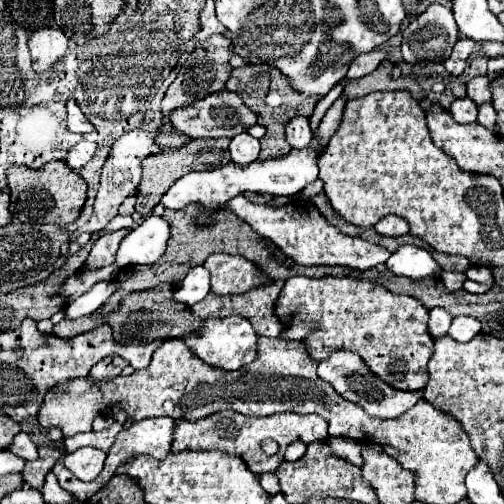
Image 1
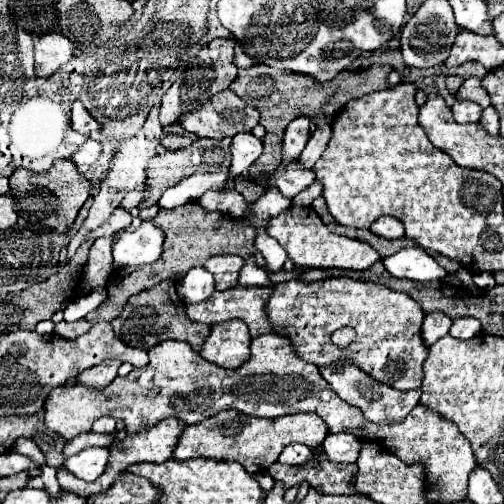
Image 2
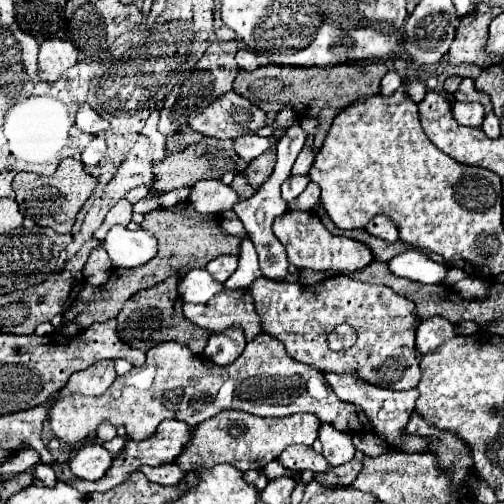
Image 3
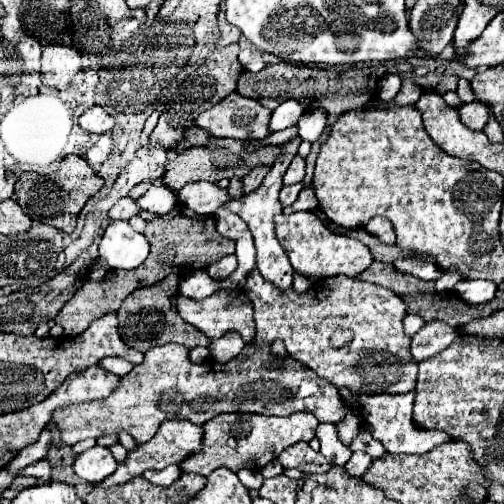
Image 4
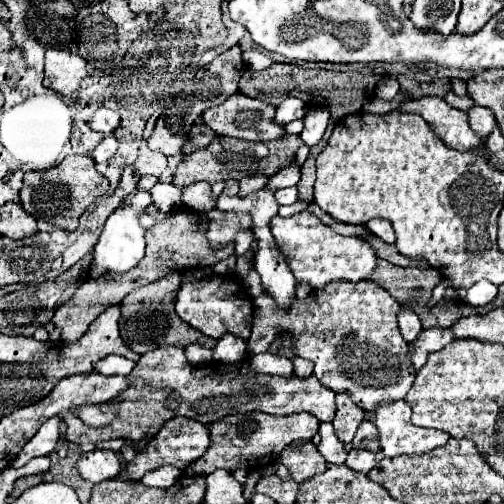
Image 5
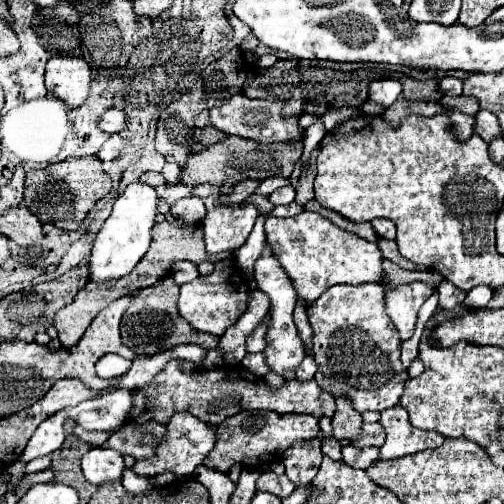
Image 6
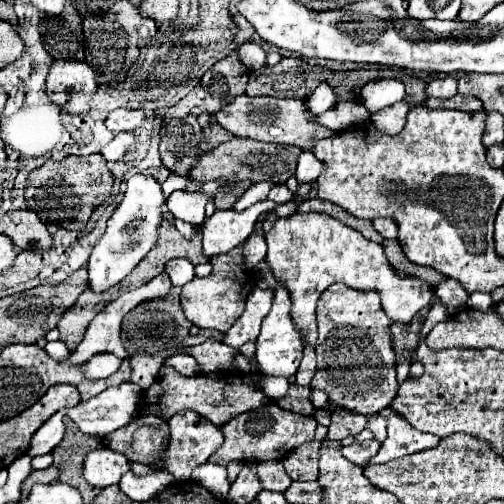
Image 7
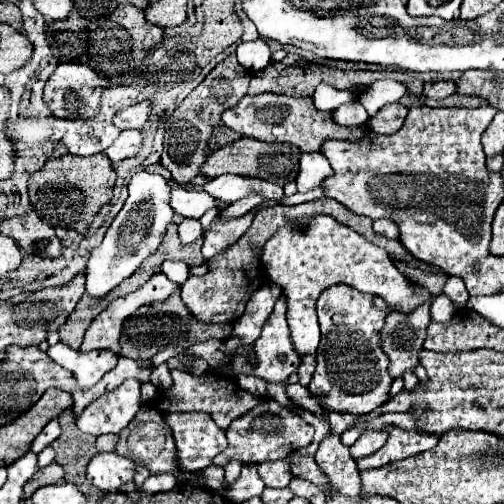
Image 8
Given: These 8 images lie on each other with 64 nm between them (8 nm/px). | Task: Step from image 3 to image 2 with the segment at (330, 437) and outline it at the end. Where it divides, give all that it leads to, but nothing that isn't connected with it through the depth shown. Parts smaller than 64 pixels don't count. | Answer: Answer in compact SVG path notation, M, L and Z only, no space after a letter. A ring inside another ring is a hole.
M328 434L322 446L332 462L354 464L360 454L360 442L352 434Z

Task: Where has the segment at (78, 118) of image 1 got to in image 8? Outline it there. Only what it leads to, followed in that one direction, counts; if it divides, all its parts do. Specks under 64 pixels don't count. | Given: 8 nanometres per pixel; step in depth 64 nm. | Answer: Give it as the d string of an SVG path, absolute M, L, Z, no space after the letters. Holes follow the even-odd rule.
M140 102L136 106L120 110L112 118L112 124L120 130L140 130L140 126L146 124L148 116L150 116L150 102Z

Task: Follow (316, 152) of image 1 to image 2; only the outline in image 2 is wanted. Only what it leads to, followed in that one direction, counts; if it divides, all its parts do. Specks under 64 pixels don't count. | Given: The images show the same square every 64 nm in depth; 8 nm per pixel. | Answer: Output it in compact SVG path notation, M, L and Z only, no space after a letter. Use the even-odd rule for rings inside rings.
M292 160L288 166L278 166L266 180L266 187L278 188L286 198L294 198L298 192L302 192L306 186L310 186L316 180L316 174L312 168L304 168L300 160ZM222 170L222 172L214 172L214 174L192 174L186 176L184 180L180 180L176 186L168 188L158 206L160 208L178 208L184 206L188 202L196 202L204 192L208 190L228 190L232 188L232 178L230 178L230 170Z

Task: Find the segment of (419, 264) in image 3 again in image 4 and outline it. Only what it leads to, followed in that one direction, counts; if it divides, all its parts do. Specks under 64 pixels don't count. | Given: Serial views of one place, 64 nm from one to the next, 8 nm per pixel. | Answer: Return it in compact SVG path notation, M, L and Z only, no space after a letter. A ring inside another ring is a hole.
M416 256L398 258L398 260L392 262L392 266L394 266L398 272L406 272L406 274L416 276L416 278L420 278L420 280L438 280L438 278L444 274L440 266L436 268L436 264L424 262L424 260L420 260L420 258L416 258Z

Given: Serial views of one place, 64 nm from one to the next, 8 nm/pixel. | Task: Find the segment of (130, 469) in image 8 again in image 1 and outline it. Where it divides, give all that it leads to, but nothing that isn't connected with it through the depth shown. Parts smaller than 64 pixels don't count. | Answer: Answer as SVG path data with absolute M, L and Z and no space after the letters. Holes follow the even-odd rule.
M80 448L72 454L66 454L64 458L64 466L78 478L84 482L92 482L104 466L106 460L106 452L98 450L98 448Z

